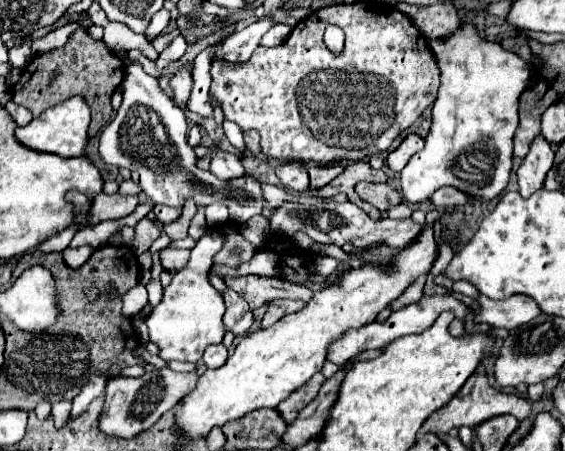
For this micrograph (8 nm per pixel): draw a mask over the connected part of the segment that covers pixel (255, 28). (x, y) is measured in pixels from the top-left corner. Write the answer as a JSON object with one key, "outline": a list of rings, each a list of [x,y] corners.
{"outline":[[[260,18],[256,22],[252,22],[248,28],[234,32],[224,40],[222,50],[217,50],[212,55],[212,60],[230,60],[232,63],[246,62],[254,48],[260,44],[262,36],[274,26],[274,20],[268,18]]]}

